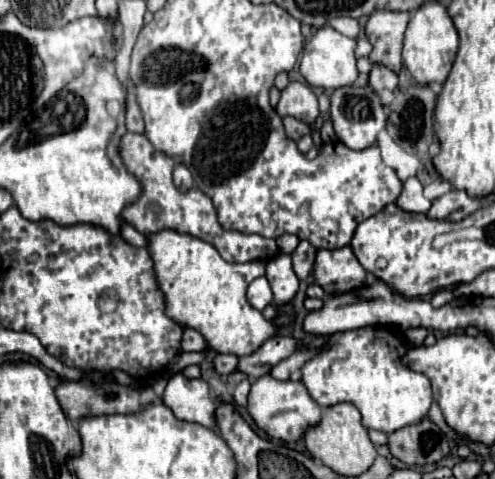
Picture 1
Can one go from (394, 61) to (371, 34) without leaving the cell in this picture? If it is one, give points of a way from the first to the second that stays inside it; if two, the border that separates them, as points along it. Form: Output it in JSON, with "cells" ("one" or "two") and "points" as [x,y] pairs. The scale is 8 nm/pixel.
{"cells":"one","points":[[393,29]]}

